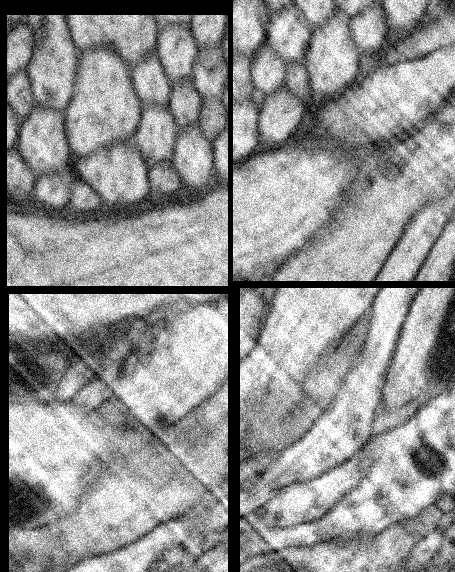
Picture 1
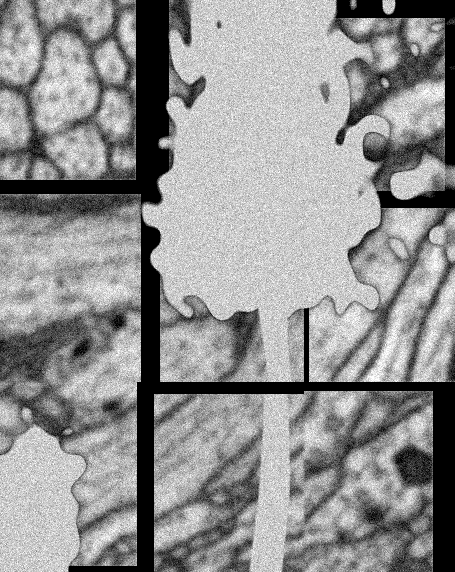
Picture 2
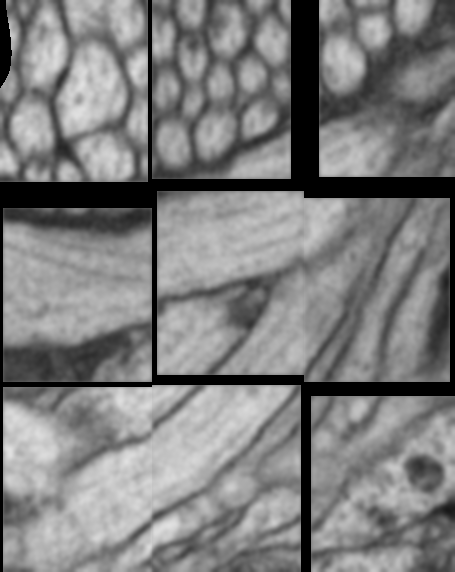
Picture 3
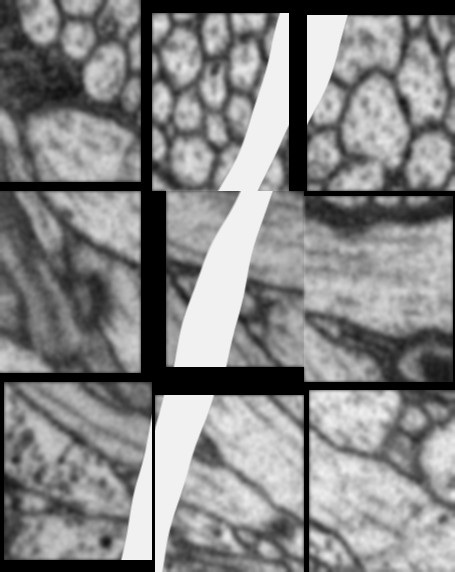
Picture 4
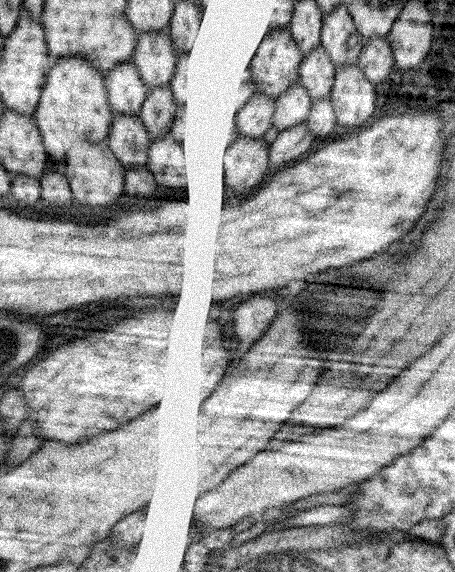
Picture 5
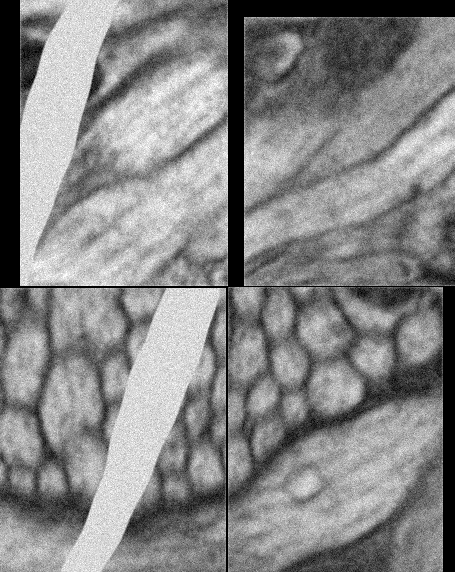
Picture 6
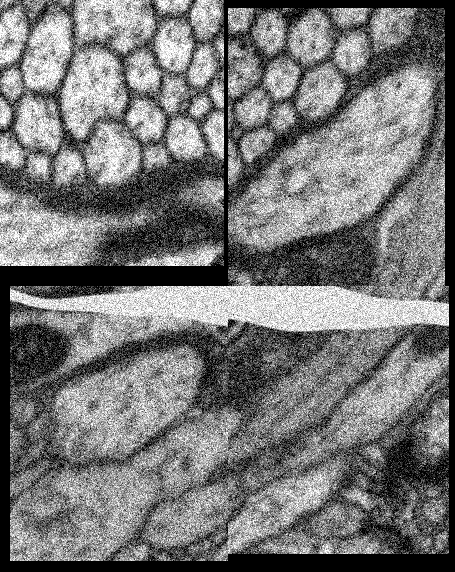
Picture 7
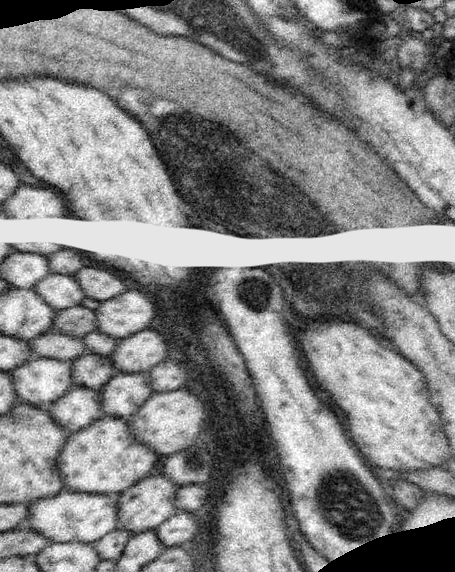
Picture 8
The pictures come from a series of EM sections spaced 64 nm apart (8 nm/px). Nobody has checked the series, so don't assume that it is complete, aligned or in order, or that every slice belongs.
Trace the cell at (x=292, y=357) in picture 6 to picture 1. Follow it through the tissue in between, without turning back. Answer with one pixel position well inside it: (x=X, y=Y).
(x=288, y=32)

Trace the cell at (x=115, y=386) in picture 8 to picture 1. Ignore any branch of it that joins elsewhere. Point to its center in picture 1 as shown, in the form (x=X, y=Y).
(x=155, y=136)

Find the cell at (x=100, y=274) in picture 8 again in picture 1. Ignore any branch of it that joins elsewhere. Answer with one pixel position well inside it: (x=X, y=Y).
(x=279, y=112)

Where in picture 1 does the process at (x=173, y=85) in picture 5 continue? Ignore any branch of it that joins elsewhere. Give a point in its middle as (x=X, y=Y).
(x=209, y=71)

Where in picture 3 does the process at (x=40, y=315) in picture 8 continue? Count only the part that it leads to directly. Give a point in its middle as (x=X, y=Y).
(x=229, y=26)

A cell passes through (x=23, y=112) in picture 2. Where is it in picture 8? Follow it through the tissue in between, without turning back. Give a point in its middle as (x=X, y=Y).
(x=143, y=508)

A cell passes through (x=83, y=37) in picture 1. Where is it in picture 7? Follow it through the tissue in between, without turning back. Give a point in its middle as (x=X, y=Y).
(x=113, y=4)

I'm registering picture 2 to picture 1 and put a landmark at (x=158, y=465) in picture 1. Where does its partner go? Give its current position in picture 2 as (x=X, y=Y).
(x=108, y=453)

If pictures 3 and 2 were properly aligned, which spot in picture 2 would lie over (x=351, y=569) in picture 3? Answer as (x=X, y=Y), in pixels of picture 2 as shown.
(x=338, y=563)

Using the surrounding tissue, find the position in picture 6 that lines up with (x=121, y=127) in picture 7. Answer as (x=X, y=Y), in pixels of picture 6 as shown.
(x=100, y=447)

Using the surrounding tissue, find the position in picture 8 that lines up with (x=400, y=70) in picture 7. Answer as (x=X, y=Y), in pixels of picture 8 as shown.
(x=5, y=130)

